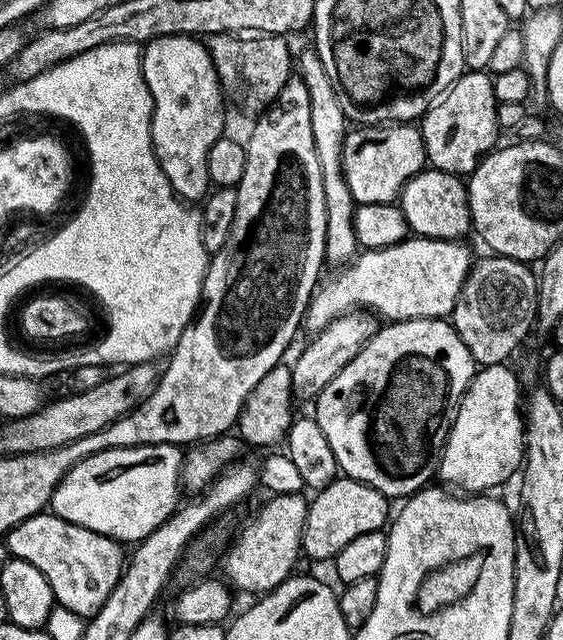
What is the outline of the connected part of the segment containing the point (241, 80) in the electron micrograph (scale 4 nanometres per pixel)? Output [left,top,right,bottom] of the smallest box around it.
[209,32,292,114]

